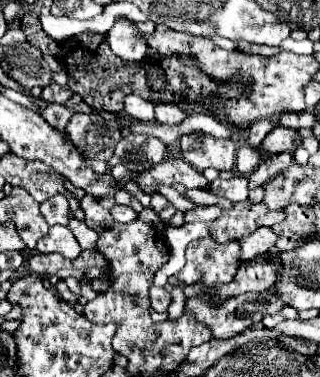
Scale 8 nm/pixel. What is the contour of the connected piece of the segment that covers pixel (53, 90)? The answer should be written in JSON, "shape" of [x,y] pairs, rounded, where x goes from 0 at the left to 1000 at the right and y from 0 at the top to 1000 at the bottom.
{"shape":[[[178,223],[147,228],[147,233],[134,233],[134,244],[128,244],[128,260],[134,260],[134,265],[147,265],[147,271],[178,271],[178,276],[203,276],[222,255],[228,255],[228,239],[191,233],[191,228],[178,228]]]}

